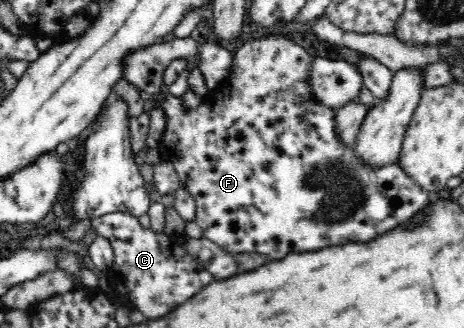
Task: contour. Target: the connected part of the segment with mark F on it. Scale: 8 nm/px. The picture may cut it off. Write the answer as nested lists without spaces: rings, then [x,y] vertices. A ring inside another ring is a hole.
[[[294,32],[280,34],[268,34],[253,38],[250,42],[245,42],[233,52],[234,55],[234,74],[228,82],[228,88],[224,90],[224,114],[220,110],[214,110],[214,106],[197,105],[194,108],[184,107],[182,97],[175,97],[165,92],[162,106],[167,116],[166,128],[162,141],[158,146],[161,162],[172,164],[177,173],[182,186],[188,189],[196,203],[195,221],[203,230],[203,236],[227,250],[229,253],[248,253],[257,252],[268,257],[268,260],[284,258],[290,252],[310,252],[316,248],[326,248],[332,244],[348,244],[348,242],[360,242],[372,240],[385,232],[395,229],[402,225],[406,220],[412,218],[420,210],[426,208],[429,200],[432,200],[432,192],[424,191],[404,172],[404,169],[397,163],[390,163],[384,167],[370,167],[368,164],[360,163],[352,145],[344,144],[339,136],[336,136],[334,110],[324,104],[312,99],[309,91],[310,60],[312,56],[304,51],[296,39],[293,38]]]

